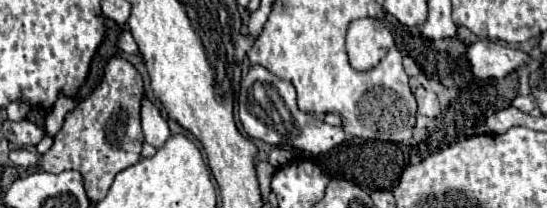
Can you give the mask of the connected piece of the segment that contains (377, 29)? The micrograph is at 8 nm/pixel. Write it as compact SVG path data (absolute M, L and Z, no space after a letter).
M378 18L354 20L346 34L346 48L350 64L356 70L374 68L392 48L392 34Z

